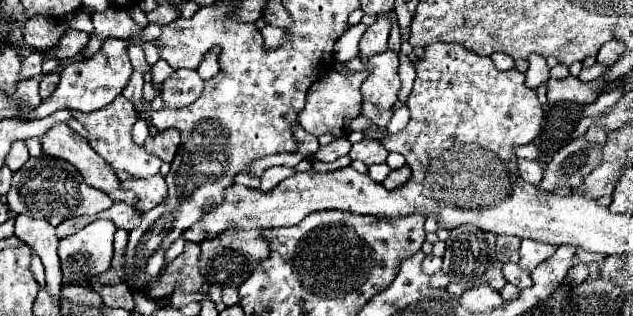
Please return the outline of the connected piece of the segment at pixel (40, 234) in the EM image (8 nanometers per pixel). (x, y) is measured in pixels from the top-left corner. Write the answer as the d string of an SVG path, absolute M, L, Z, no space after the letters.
M28 214L16 216L16 238L36 250L46 268L46 286L52 296L60 296L62 288L62 272L58 262L58 236L56 228L46 220L34 220Z

